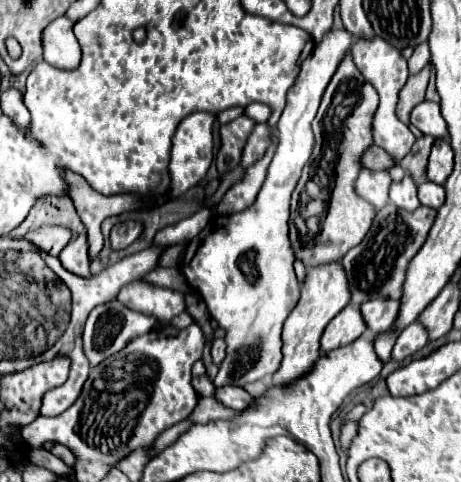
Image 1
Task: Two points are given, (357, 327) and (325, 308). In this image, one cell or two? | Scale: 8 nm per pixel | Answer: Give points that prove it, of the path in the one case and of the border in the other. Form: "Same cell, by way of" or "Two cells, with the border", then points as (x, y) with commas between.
Two cells, with the border (322, 353), (321, 336), (324, 329), (351, 302)

